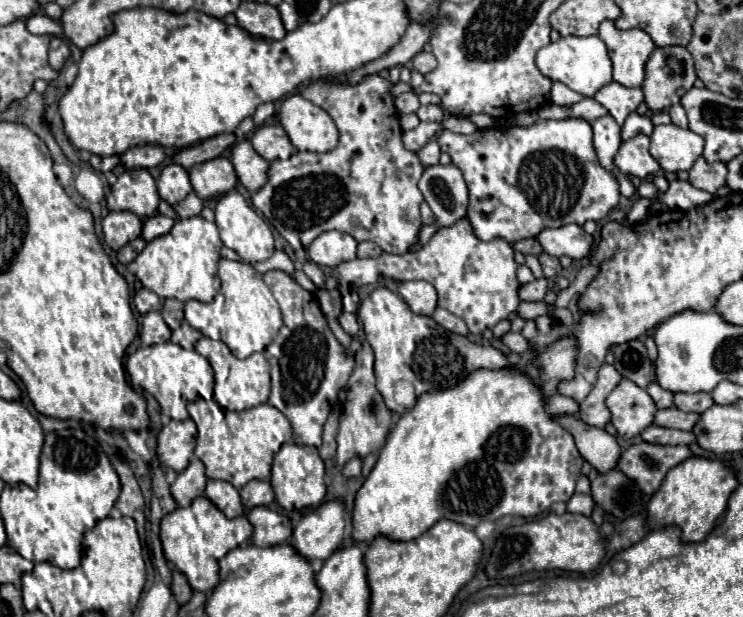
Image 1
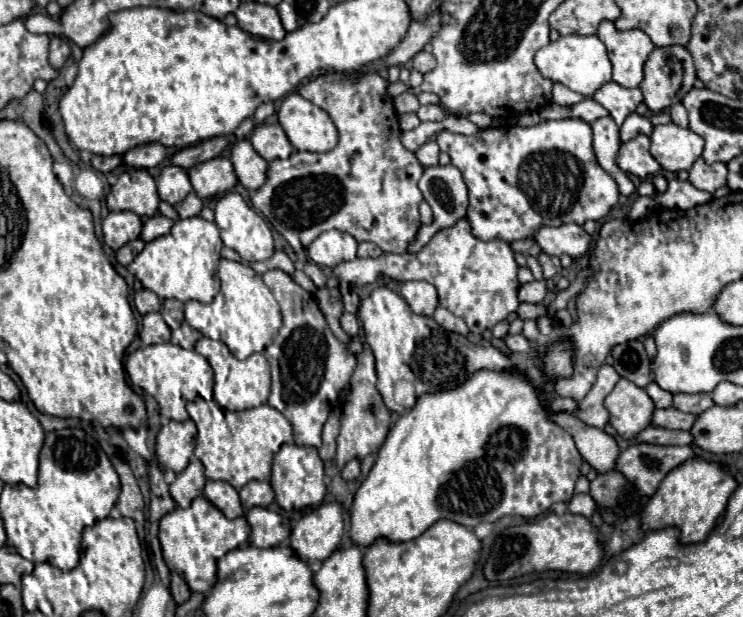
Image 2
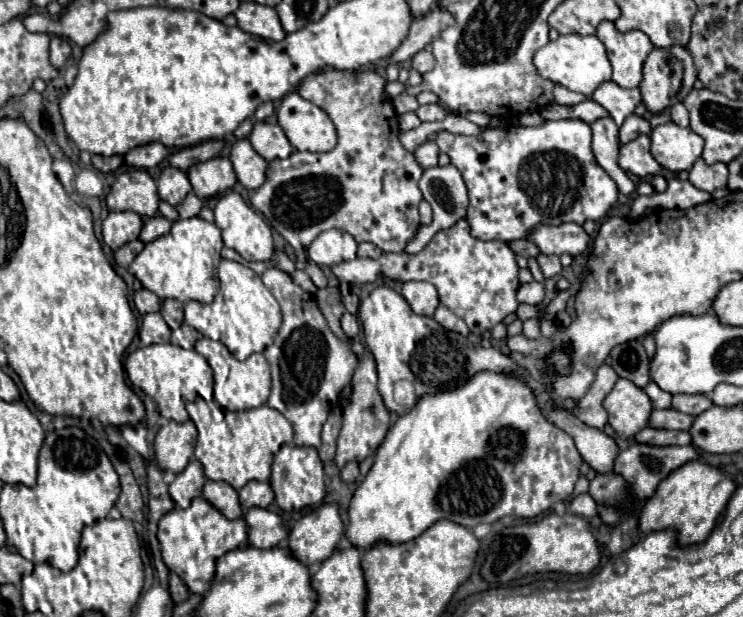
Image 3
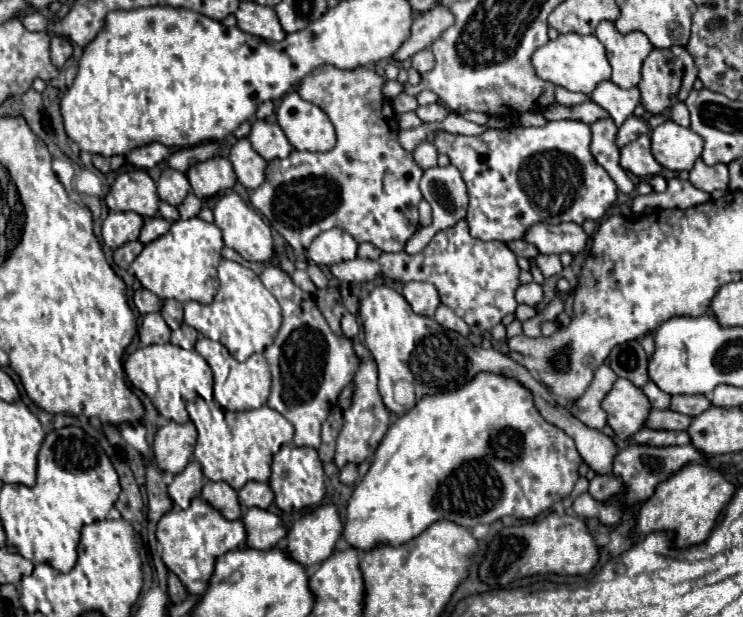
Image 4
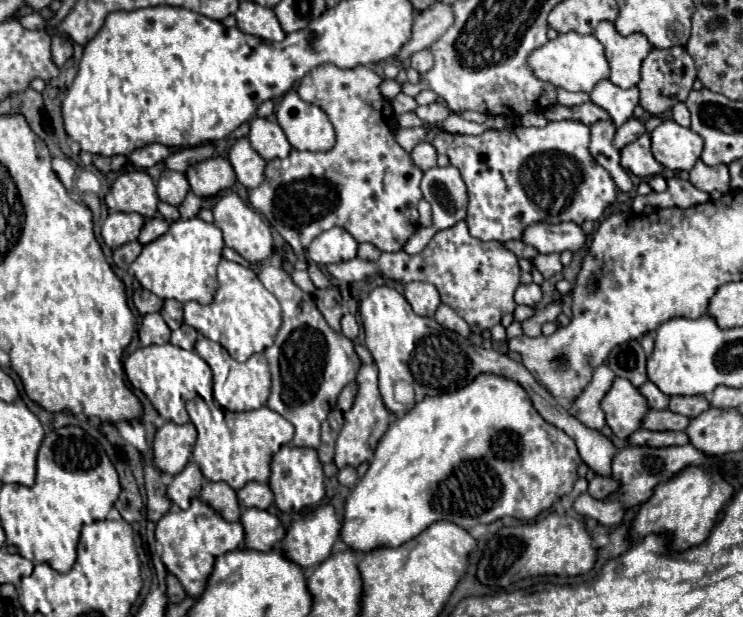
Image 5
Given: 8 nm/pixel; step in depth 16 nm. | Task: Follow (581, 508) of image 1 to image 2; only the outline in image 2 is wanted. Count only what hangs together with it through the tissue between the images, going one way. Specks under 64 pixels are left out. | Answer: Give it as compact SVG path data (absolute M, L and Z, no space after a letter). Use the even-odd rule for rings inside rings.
M574 494L572 500L568 502L568 510L574 514L582 514L582 516L592 516L596 510L596 502L590 498L590 494Z

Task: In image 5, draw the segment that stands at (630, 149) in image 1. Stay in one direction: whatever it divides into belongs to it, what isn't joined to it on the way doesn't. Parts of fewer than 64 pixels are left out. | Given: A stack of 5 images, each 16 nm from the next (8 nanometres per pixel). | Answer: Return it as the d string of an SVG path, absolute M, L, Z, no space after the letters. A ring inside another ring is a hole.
M642 134L632 144L626 144L620 150L620 164L624 170L630 170L640 178L656 176L664 170L664 166L658 164L650 152L650 134Z

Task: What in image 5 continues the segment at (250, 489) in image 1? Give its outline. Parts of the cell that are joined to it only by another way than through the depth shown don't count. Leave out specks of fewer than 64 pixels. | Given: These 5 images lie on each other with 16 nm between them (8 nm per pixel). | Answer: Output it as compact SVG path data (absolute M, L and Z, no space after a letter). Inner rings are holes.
M248 482L242 490L238 490L238 502L242 508L260 508L266 510L272 504L274 496L268 484Z

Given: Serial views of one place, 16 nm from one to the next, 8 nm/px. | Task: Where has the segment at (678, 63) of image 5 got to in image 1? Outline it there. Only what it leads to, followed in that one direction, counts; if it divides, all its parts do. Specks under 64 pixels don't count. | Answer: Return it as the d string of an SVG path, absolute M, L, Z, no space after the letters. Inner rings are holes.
M684 46L656 48L646 64L646 80L642 84L644 100L650 110L660 112L678 104L678 94L682 98L694 86L694 80L694 60Z

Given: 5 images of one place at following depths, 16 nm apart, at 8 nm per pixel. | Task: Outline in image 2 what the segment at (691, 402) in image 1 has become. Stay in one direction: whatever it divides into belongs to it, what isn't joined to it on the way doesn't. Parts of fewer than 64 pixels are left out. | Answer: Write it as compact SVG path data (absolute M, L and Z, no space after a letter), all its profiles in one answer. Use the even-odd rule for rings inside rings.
M704 392L700 394L674 394L674 406L680 408L682 412L696 412L702 414L712 406L712 398Z

